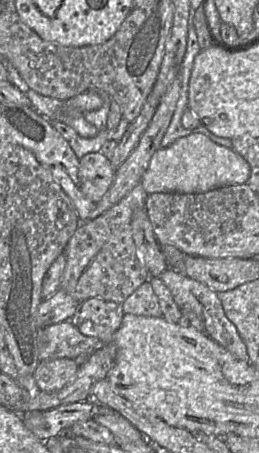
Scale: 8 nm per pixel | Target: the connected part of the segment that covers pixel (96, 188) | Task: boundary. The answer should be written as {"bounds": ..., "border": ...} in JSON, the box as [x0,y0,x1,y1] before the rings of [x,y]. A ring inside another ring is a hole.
{"bounds":[78,152,116,203],"border":[[[100,152],[83,156],[79,160],[78,178],[84,195],[98,203],[111,187],[116,170]]]}

